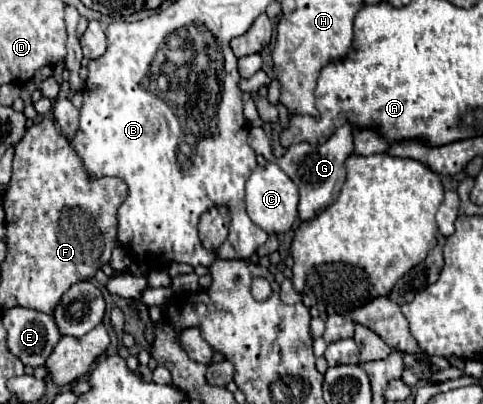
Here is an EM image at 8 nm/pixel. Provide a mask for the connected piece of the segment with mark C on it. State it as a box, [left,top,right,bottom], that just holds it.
[247,163,299,233]

